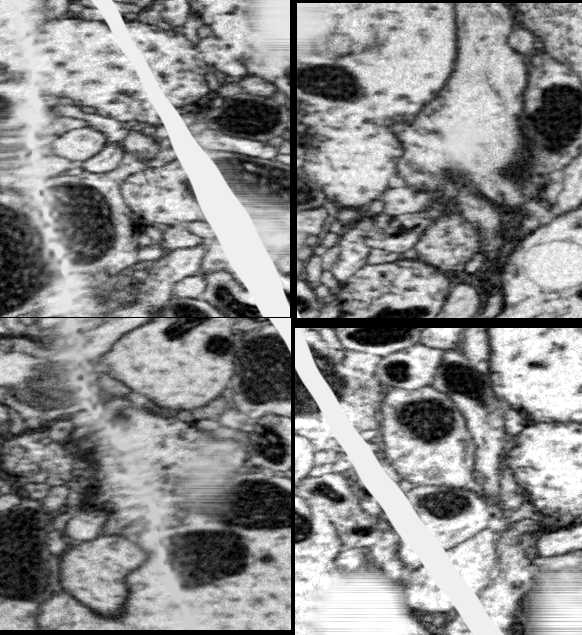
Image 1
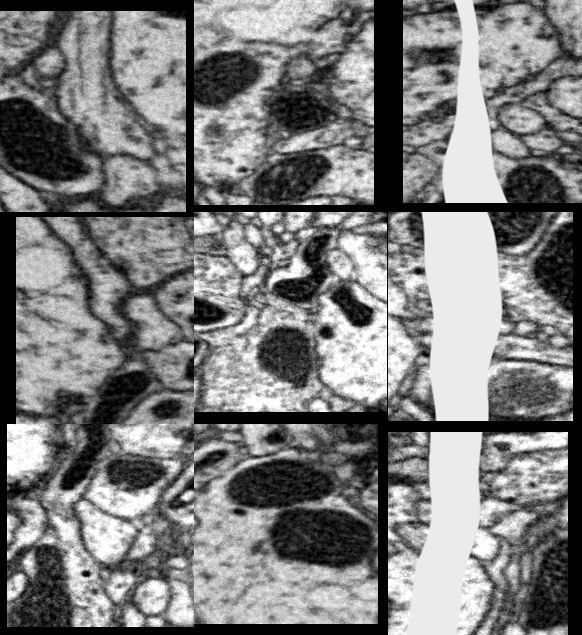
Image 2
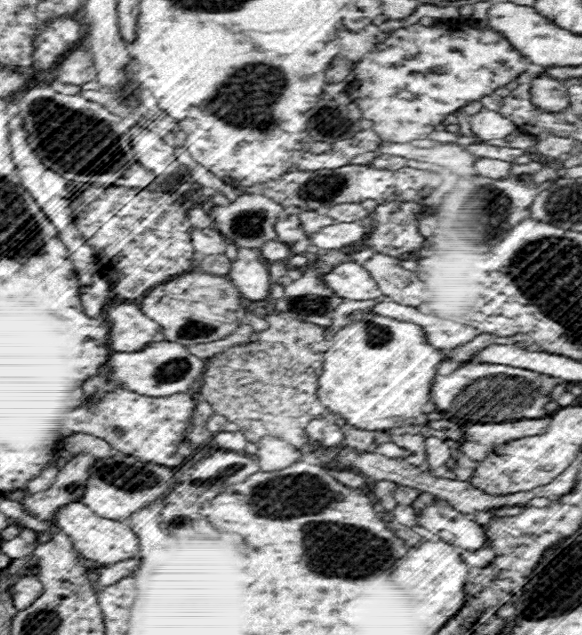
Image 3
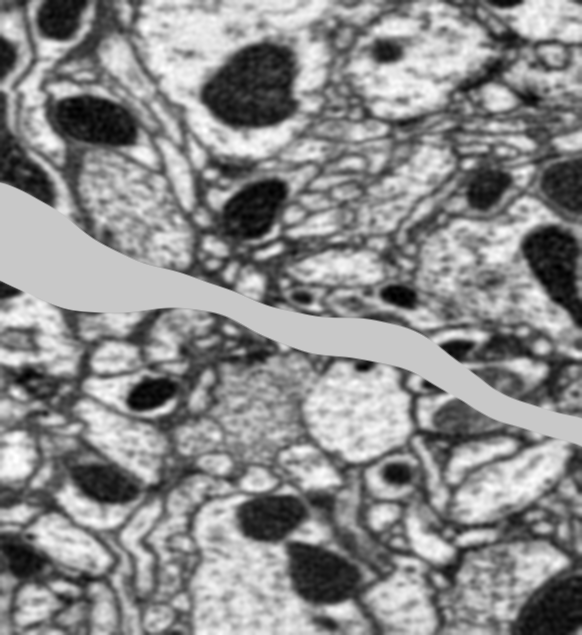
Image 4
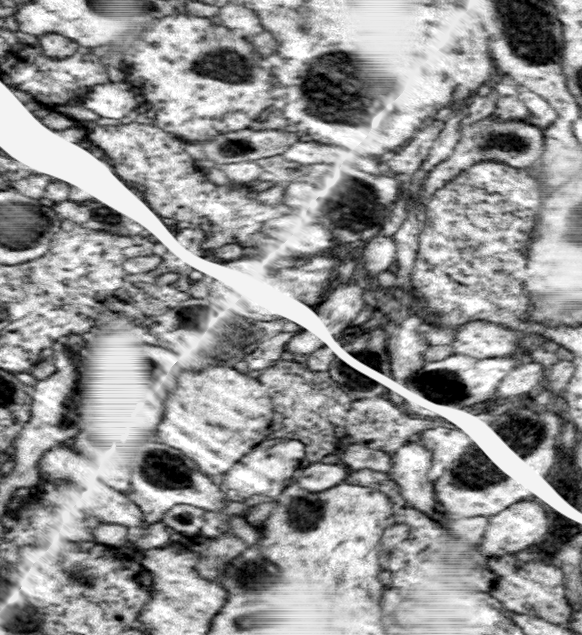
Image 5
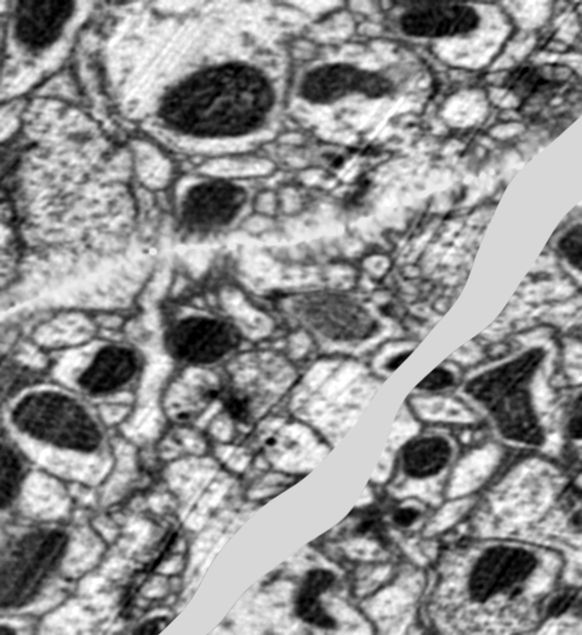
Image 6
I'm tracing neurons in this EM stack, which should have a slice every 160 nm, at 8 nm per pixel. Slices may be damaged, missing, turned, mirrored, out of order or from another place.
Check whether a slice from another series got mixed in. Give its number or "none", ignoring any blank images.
none

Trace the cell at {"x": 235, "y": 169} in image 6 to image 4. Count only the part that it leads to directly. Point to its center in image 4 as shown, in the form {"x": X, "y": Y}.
{"x": 302, "y": 151}

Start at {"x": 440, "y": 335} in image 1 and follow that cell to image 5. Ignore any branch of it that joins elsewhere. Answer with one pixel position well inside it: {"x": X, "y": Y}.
{"x": 486, "y": 341}

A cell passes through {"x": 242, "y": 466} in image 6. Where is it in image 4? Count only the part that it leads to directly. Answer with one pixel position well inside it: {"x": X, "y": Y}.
{"x": 256, "y": 479}

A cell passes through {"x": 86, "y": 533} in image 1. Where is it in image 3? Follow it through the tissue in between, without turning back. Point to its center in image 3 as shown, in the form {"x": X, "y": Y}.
{"x": 440, "y": 518}

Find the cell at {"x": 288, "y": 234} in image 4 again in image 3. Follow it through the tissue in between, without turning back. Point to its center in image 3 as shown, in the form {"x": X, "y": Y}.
{"x": 333, "y": 238}

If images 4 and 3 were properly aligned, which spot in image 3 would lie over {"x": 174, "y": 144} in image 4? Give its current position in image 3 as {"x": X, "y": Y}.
{"x": 168, "y": 162}

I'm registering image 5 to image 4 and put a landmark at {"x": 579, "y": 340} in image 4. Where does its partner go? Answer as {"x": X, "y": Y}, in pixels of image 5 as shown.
{"x": 10, "y": 350}

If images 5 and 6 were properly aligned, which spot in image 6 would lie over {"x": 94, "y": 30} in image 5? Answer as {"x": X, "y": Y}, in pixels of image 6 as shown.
{"x": 482, "y": 45}

